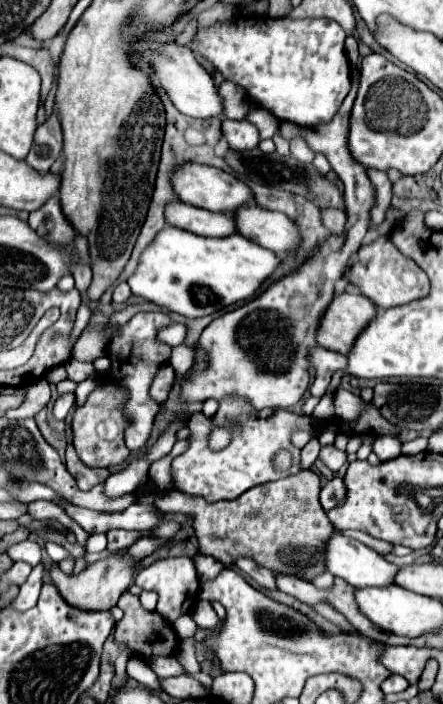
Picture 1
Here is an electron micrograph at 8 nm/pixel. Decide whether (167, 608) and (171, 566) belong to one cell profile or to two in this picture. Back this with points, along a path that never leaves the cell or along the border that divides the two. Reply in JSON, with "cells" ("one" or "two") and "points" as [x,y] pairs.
{"cells":"one","points":[[165,606]]}

